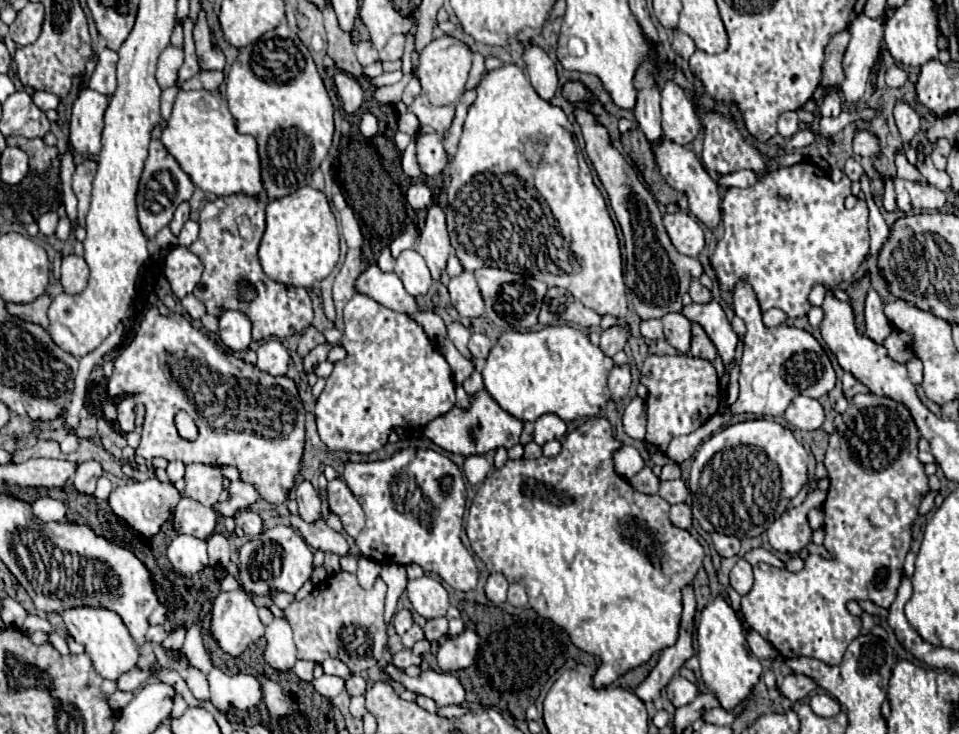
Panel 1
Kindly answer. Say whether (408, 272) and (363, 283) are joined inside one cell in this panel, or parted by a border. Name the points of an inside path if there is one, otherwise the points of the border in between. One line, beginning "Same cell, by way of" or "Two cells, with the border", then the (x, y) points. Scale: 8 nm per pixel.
Two cells, with the border (393, 272), (398, 275), (400, 281), (404, 284), (404, 289), (410, 295), (417, 297)

